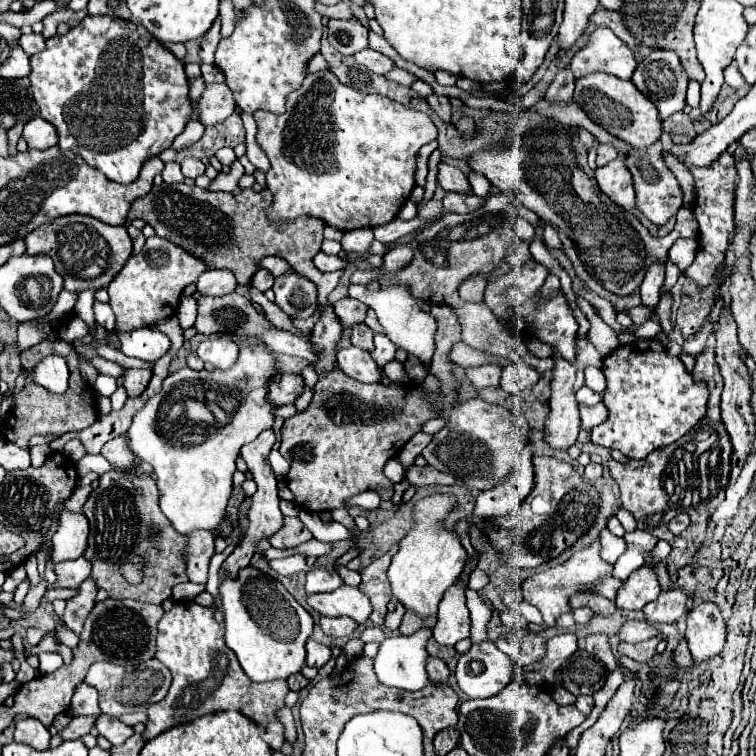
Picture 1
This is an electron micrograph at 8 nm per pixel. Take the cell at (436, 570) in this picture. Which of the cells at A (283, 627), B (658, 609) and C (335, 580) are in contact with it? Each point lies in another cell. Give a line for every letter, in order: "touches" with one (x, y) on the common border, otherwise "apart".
A: apart
B: apart
C: apart

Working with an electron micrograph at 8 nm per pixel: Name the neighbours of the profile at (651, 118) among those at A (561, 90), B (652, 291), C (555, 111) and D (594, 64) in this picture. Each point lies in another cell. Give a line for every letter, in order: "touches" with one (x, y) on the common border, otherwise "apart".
A: touches (574, 89)
B: apart
C: touches (601, 125)
D: touches (604, 73)

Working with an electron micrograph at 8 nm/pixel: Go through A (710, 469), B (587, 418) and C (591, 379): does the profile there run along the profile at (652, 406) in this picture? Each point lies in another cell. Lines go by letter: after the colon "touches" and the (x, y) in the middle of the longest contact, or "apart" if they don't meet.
A: touches (689, 429)
B: touches (606, 418)
C: touches (605, 380)

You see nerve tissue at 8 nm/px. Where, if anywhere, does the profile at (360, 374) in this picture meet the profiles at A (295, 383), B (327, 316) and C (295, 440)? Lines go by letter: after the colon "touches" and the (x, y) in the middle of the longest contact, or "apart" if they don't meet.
A: apart
B: touches (336, 358)
C: touches (354, 378)

